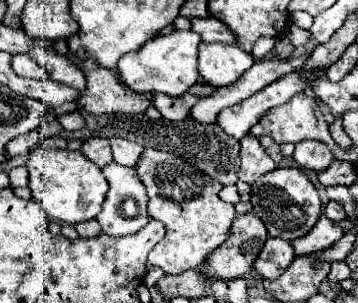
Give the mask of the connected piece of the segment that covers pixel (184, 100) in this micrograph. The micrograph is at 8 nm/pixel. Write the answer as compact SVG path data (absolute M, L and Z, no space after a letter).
M194 85L188 93L180 95L180 97L168 97L168 95L154 95L152 105L160 111L160 115L168 121L182 121L188 117L190 107L196 103L198 97L206 97L214 91L212 85Z

